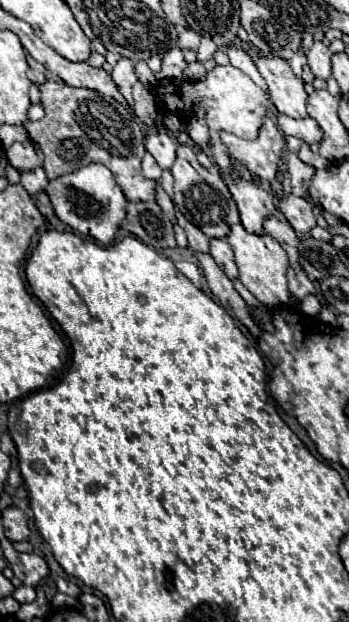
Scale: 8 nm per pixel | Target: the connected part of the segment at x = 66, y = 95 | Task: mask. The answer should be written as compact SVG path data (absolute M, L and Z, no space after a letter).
M42 80L40 94L46 116L40 122L26 122L24 126L44 154L42 168L50 180L58 178L60 174L70 174L80 166L98 162L110 168L116 184L130 202L154 200L156 182L146 180L140 172L140 160L146 152L144 130L140 128L132 110L96 90L72 88L62 80Z

